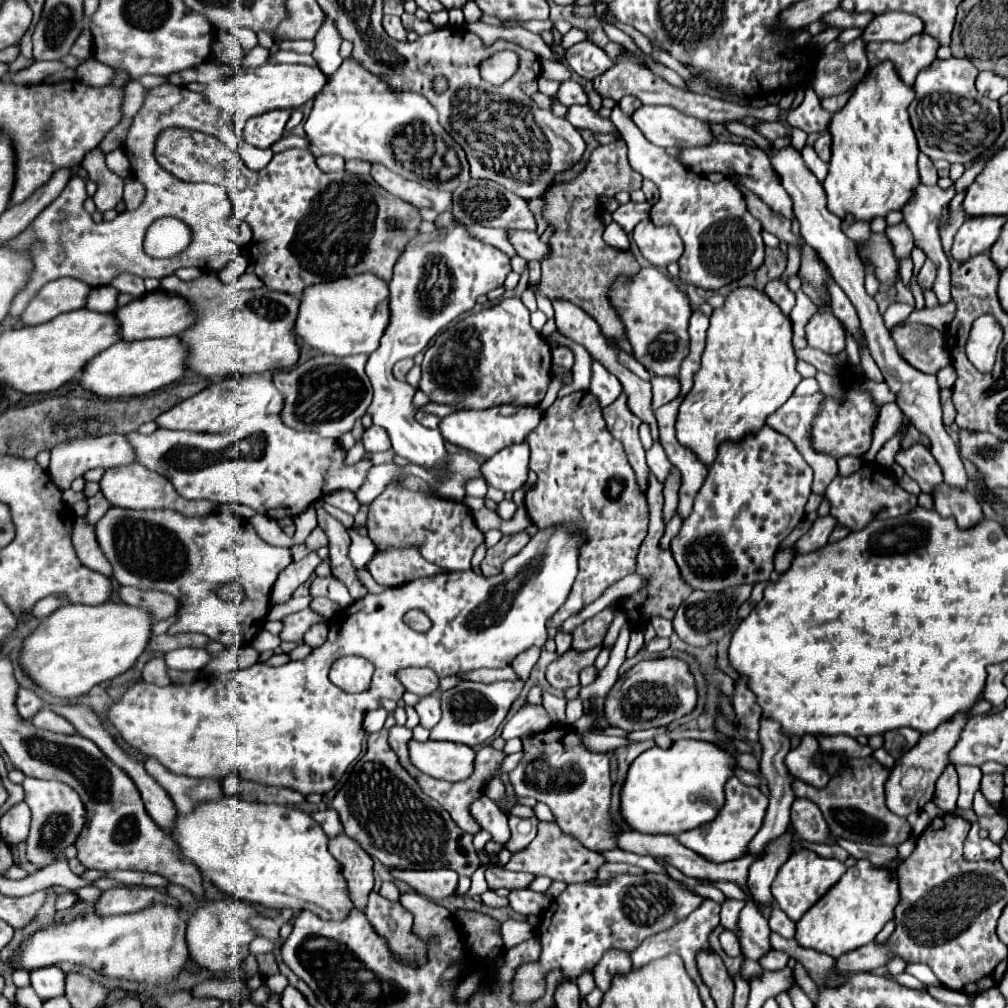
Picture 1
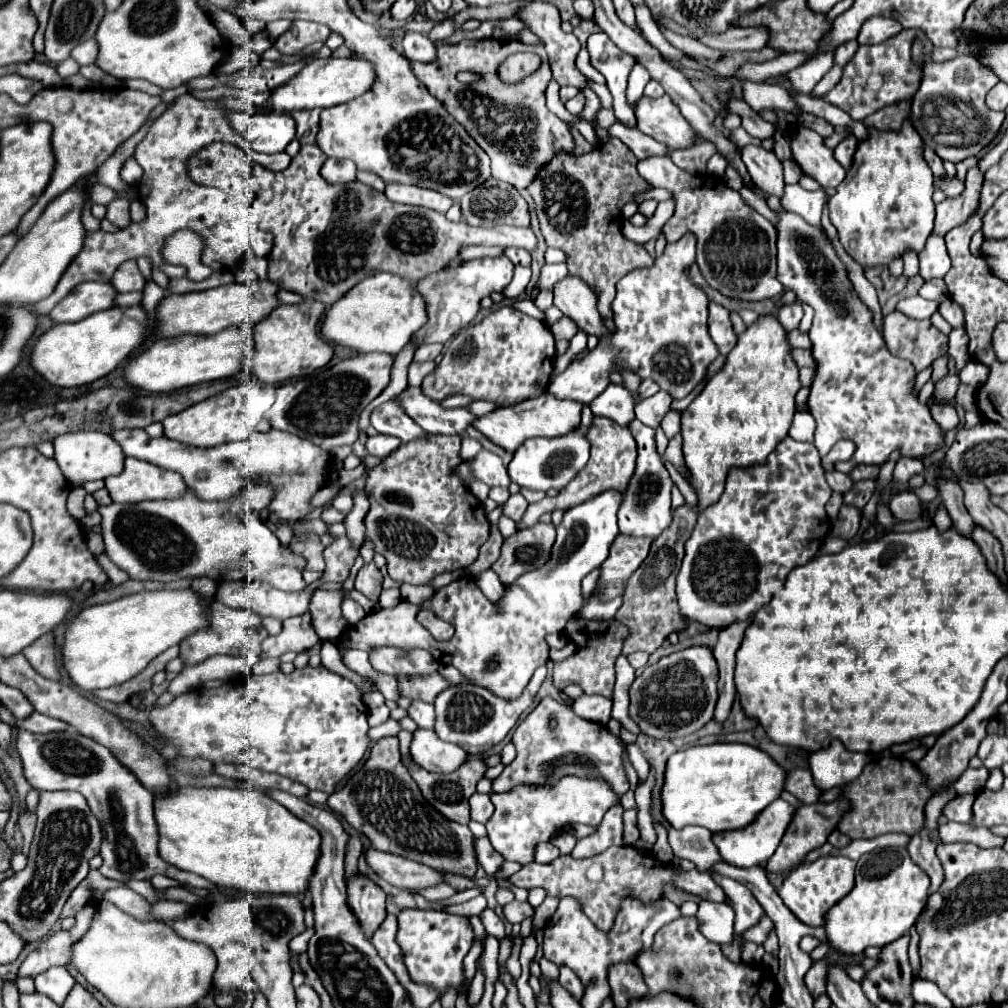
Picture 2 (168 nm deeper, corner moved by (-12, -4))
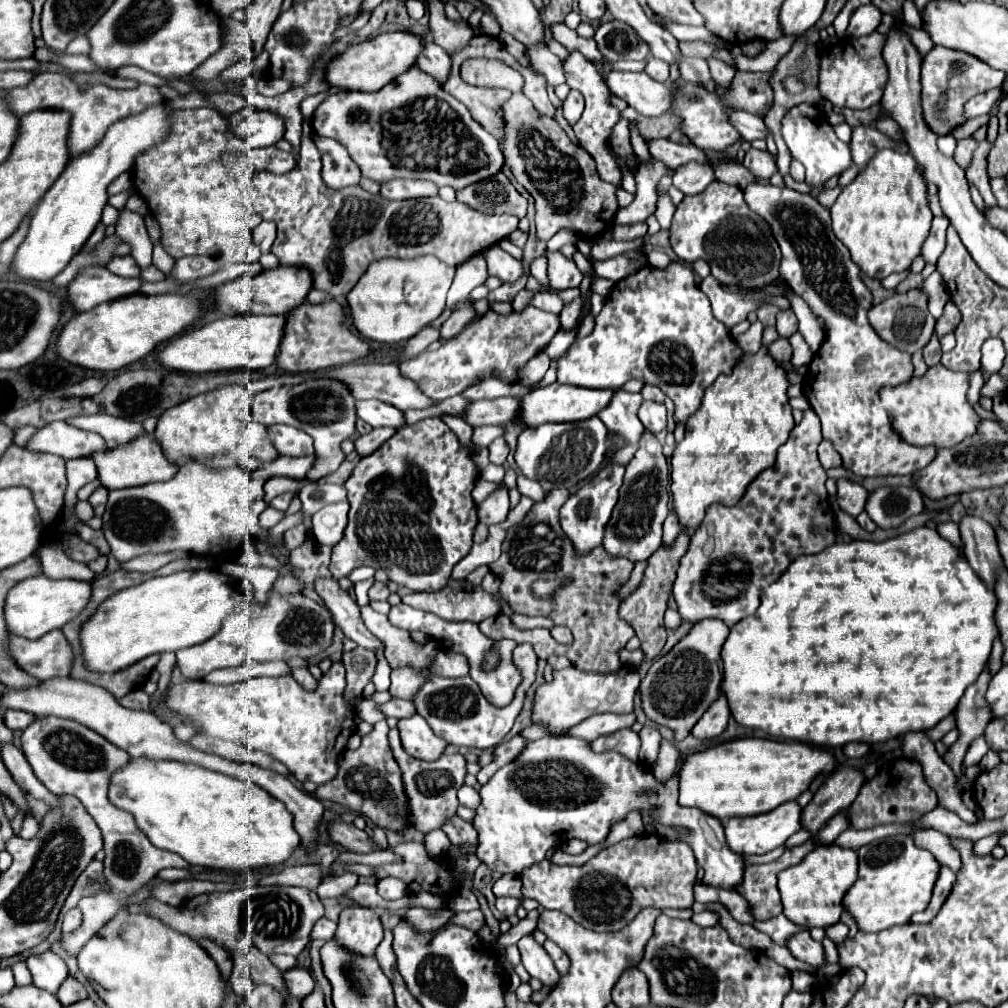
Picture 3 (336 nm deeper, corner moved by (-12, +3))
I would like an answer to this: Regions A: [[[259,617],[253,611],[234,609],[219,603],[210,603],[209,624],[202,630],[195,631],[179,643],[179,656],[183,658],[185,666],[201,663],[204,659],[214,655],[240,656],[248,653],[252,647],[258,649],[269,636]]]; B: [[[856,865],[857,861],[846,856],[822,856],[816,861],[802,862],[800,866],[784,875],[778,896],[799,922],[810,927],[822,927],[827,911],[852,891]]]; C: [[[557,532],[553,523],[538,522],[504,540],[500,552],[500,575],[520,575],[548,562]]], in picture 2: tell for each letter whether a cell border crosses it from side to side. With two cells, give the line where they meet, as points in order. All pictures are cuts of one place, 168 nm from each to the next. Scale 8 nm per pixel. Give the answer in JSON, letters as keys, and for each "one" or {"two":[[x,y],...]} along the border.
{"A":"one","B":"one","C":"one"}

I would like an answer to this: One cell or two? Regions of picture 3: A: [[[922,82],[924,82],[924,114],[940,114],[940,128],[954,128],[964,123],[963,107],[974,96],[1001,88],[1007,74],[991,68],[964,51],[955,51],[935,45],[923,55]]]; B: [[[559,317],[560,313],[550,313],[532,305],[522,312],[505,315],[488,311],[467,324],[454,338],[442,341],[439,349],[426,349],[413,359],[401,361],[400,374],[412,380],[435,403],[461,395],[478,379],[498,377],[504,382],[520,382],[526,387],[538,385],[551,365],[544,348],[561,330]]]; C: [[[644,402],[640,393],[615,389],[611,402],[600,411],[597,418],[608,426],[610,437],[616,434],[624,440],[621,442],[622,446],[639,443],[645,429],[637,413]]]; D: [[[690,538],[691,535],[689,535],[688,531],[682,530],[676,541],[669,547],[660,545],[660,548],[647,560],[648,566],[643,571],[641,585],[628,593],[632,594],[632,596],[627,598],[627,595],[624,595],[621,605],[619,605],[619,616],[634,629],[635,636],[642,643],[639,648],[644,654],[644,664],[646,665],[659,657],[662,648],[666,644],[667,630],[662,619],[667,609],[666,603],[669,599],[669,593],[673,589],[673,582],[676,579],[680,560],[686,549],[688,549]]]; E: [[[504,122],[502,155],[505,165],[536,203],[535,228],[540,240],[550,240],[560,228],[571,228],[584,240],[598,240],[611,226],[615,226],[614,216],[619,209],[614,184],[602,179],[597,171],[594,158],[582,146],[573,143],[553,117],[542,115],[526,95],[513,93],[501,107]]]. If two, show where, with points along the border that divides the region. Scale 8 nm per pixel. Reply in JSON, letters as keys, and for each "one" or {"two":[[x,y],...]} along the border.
{"A":"one","B":{"two":[[543,351],[538,352],[521,369],[517,376],[517,381]]},"C":"one","D":"one","E":"one"}

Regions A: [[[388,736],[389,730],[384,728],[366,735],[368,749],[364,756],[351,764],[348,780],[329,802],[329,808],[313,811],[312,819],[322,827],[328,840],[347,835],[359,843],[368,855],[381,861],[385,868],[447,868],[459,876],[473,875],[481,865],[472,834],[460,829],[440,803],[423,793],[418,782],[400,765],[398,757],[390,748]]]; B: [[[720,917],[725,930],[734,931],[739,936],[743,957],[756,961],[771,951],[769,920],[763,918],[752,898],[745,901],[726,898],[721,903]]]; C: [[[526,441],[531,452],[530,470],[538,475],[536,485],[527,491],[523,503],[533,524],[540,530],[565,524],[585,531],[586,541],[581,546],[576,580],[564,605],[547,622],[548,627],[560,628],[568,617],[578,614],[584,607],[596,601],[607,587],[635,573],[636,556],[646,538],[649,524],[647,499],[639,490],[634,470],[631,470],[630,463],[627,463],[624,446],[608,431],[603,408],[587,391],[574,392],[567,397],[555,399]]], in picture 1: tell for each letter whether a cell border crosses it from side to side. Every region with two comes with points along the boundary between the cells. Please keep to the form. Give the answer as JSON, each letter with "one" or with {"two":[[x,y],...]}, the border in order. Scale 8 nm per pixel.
{"A":{"two":[[329,808],[332,808],[337,813],[345,834]]},"B":{"two":[[745,901],[738,912],[737,929],[739,935]]},"C":"one"}

